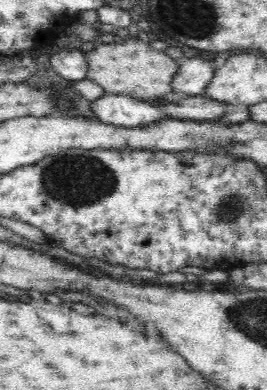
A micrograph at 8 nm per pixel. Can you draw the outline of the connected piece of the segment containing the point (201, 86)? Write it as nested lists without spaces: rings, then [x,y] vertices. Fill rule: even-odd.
[[[189,58],[179,62],[171,91],[188,97],[203,95],[205,87],[213,78],[214,64],[215,60],[208,58]]]

